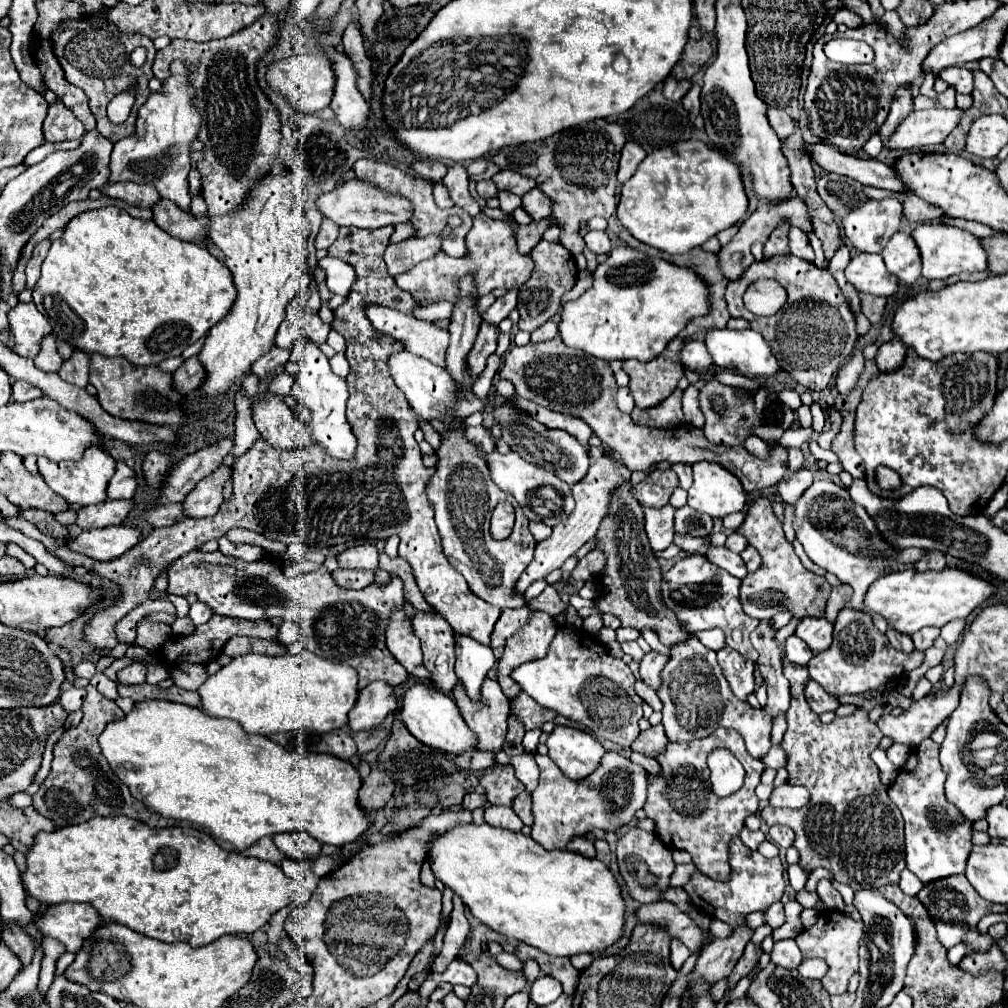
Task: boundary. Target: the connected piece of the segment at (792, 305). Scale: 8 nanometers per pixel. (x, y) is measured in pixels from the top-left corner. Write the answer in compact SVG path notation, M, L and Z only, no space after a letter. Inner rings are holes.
M785 254L753 262L749 270L739 278L727 284L727 308L733 318L745 318L751 322L751 328L757 330L765 342L769 342L779 366L801 386L809 390L825 390L831 378L841 370L841 366L851 358L853 348L857 346L857 328L853 326L853 312L849 310L845 296L837 290L835 278L817 268L811 262L805 262L797 256ZM771 278L787 288L787 302L773 316L755 316L743 304L745 290L761 280Z

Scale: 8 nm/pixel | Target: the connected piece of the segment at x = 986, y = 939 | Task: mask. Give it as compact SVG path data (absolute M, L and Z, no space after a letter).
M971 930L971 932L965 936L965 940L963 940L963 942L967 942L967 944L969 944L969 950L971 950L971 948L973 948L973 950L987 950L987 948L991 946L993 938L991 938L989 934L979 936L979 934L977 934L977 930Z

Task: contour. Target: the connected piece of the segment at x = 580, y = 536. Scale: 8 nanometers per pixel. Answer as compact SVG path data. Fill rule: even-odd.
M601 456L599 460L595 460L589 466L589 472L585 474L585 478L581 482L577 482L573 486L573 498L575 498L575 510L569 514L569 518L557 526L553 526L553 534L539 542L535 548L535 558L533 562L525 568L525 574L521 574L521 578L517 580L517 590L521 590L521 594L537 580L543 580L549 572L557 570L563 566L563 562L573 556L585 542L589 542L599 528L599 522L603 520L603 516L607 514L607 506L609 506L609 498L611 494L617 490L617 486L621 486L625 480L631 478L631 472L619 462L613 460L609 456Z

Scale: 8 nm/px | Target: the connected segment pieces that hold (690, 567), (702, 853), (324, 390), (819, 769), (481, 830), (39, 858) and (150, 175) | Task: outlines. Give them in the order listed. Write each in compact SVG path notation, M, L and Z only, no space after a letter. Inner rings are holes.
M695 554L689 558L679 560L669 572L663 574L663 602L669 608L675 608L675 616L681 622L681 628L687 634L695 634L701 630L711 630L711 628L721 628L725 632L725 642L737 650L741 656L749 660L757 660L757 650L749 642L749 634L757 628L759 620L749 618L741 610L739 602L739 580L733 578L727 570L721 570L713 562L709 562L703 554Z
M717 728L713 734L701 740L691 740L683 744L669 742L667 750L657 756L657 762L661 764L661 776L649 776L649 794L645 804L647 818L655 820L657 836L671 848L687 850L693 856L693 864L709 878L729 878L729 842L737 838L739 832L745 828L745 818L755 814L759 808L755 788L763 772L761 760L749 756L743 738L735 730ZM717 748L727 748L729 752L733 752L747 772L743 788L727 798L719 798L711 792L707 756Z
M307 342L307 346L305 346L305 358L301 362L301 374L297 376L295 386L293 386L293 396L299 400L301 406L305 406L307 410L313 412L309 430L311 430L311 436L327 450L327 454L331 454L333 458L339 458L339 460L353 458L357 440L351 432L349 422L345 420L345 402L349 398L347 382L345 382L345 378L339 378L333 374L331 366L329 366L329 358L325 354L321 354L321 350L315 342Z
M787 660L785 678L791 684L791 708L785 714L787 732L781 740L781 748L787 754L787 782L805 786L811 800L799 810L763 808L761 818L767 826L783 824L795 832L793 846L801 856L799 866L807 872L827 868L837 882L849 884L853 890L877 890L897 884L905 868L903 818L889 800L887 786L881 784L879 770L869 758L883 738L881 730L877 730L877 724L869 722L863 708L853 716L823 724L803 696L803 682L809 678L807 666L797 666Z
M461 824L445 834L433 834L429 840L427 862L433 876L449 886L471 914L491 930L535 946L551 956L575 956L579 952L599 952L611 946L623 932L625 902L611 870L595 860L569 850L545 850L533 838L521 832L485 824Z
M125 816L91 818L85 824L39 832L27 850L27 870L21 878L25 892L41 904L85 902L105 920L119 922L163 942L187 942L195 948L211 944L225 934L251 934L263 928L297 892L297 884L277 864L229 852L201 830L191 826L155 830Z
M175 60L169 66L171 76L163 80L161 92L149 94L145 106L137 112L135 134L115 142L111 154L111 178L109 182L137 182L137 184L155 184L161 198L175 202L179 208L189 210L191 196L187 186L187 176L191 170L191 144L197 140L197 130L201 130L201 114L195 106L197 88L193 86L193 66Z

